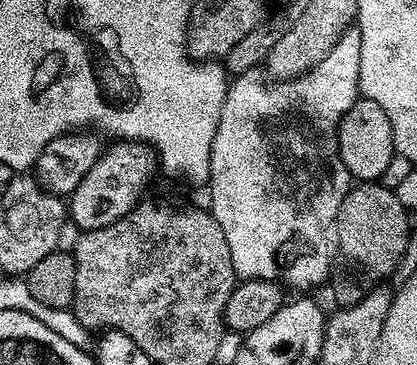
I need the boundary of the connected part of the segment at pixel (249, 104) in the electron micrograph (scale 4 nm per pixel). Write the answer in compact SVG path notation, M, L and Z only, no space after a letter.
M351 25L318 64L294 79L271 81L255 69L233 76L227 86L210 154L208 210L224 229L239 280L272 279L294 287L314 287L329 280L336 255L340 201L344 201L352 186L340 157L338 130L344 113L360 98L361 44L362 30Z

